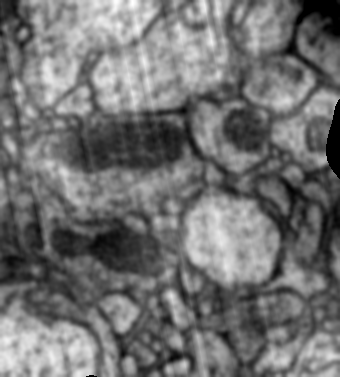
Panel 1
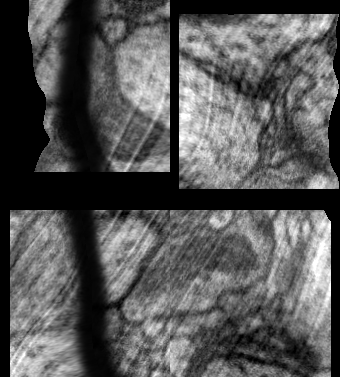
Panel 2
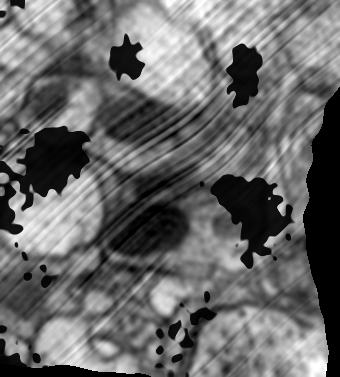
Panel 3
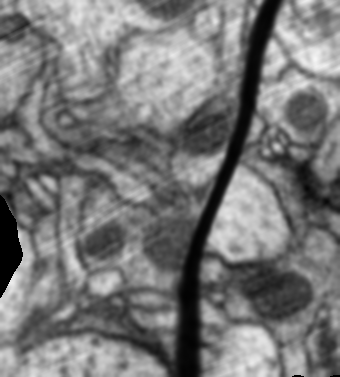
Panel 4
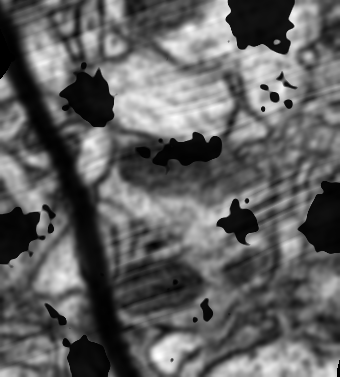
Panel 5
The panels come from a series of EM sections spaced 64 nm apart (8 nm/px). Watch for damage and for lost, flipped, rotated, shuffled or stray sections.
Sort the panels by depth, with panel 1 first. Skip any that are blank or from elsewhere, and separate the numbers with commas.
1, 5, 3, 4, 2

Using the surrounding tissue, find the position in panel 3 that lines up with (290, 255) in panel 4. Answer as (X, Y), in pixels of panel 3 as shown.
(6, 247)

